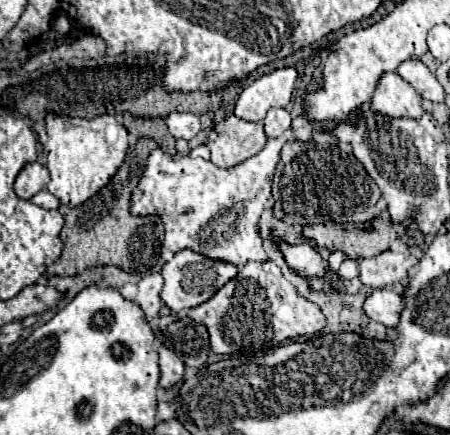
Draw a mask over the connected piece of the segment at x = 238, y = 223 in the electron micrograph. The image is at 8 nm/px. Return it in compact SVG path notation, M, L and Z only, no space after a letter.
M293 132L267 140L267 146L243 164L221 170L203 158L183 156L173 160L169 154L155 150L147 158L145 174L131 198L131 212L139 216L159 214L165 224L165 248L179 252L191 248L215 260L227 260L243 268L247 262L267 260L257 234L259 216L271 196L271 180L281 160L285 142L295 140Z

